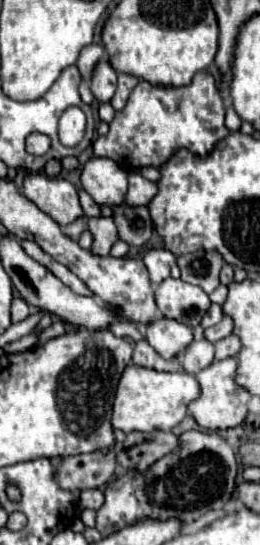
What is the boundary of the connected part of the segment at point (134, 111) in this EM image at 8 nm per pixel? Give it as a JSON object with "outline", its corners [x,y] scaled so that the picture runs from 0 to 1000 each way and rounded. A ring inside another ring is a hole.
{"outline":[[[762,130],[738,145],[731,156],[715,160],[592,160],[569,149],[538,149],[500,182],[492,193],[446,207],[438,222],[423,226],[423,240],[400,251],[377,251],[362,259],[362,288],[415,288],[446,299],[462,299],[477,310],[492,306],[615,306],[623,299],[638,299],[669,277],[685,277],[692,270],[715,270],[723,277],[792,288],[808,284],[808,277],[823,273],[823,266],[862,255],[885,240],[862,229],[862,189],[854,178],[838,174],[823,141],[792,130]]]}

